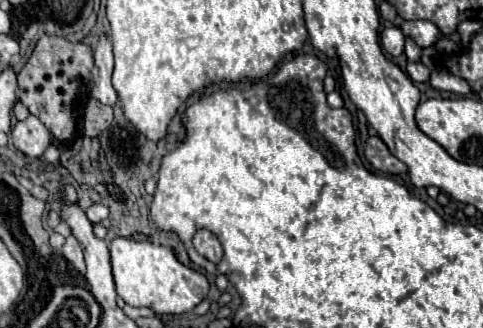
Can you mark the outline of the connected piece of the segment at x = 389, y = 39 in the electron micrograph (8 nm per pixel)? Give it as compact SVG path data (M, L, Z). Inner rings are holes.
M389 26L381 32L381 48L385 50L385 54L391 54L395 58L403 54L403 46L405 46L405 38L397 26Z

